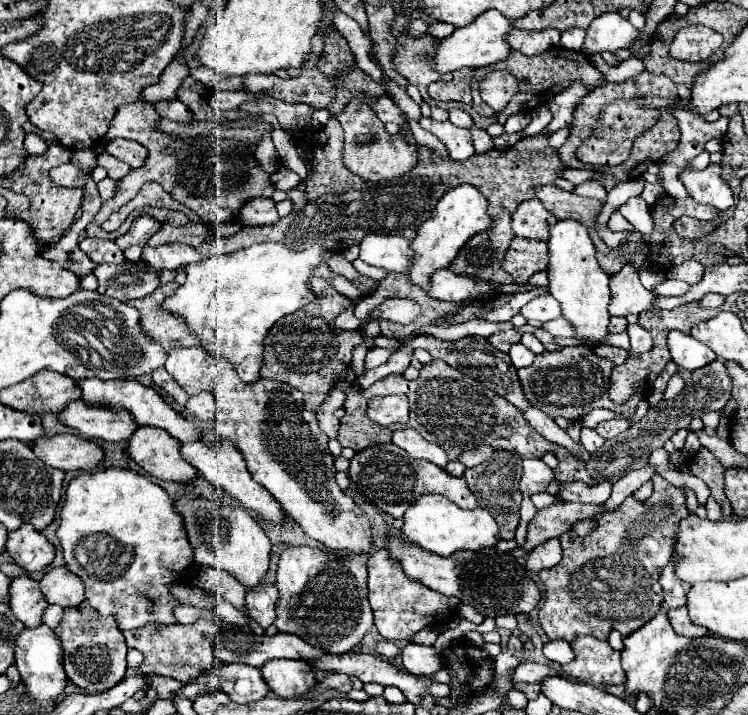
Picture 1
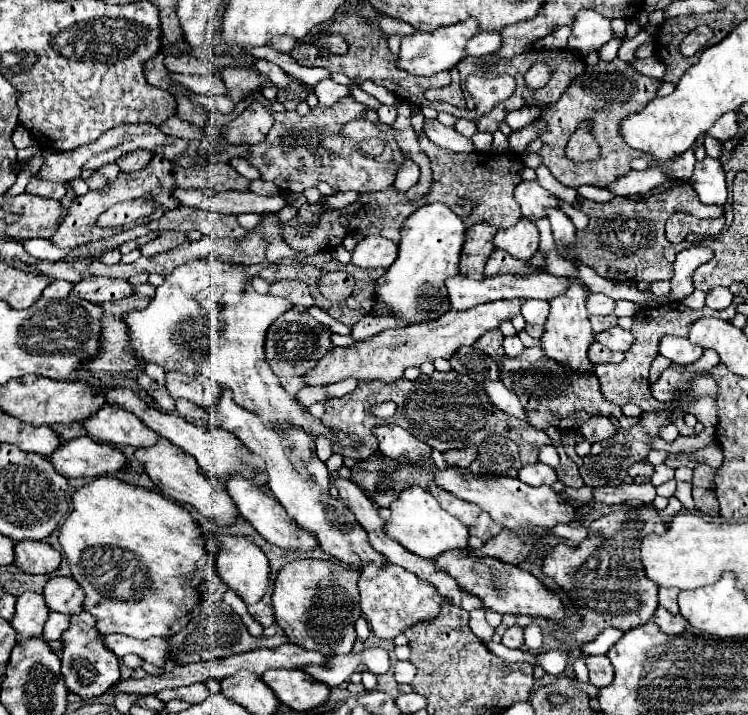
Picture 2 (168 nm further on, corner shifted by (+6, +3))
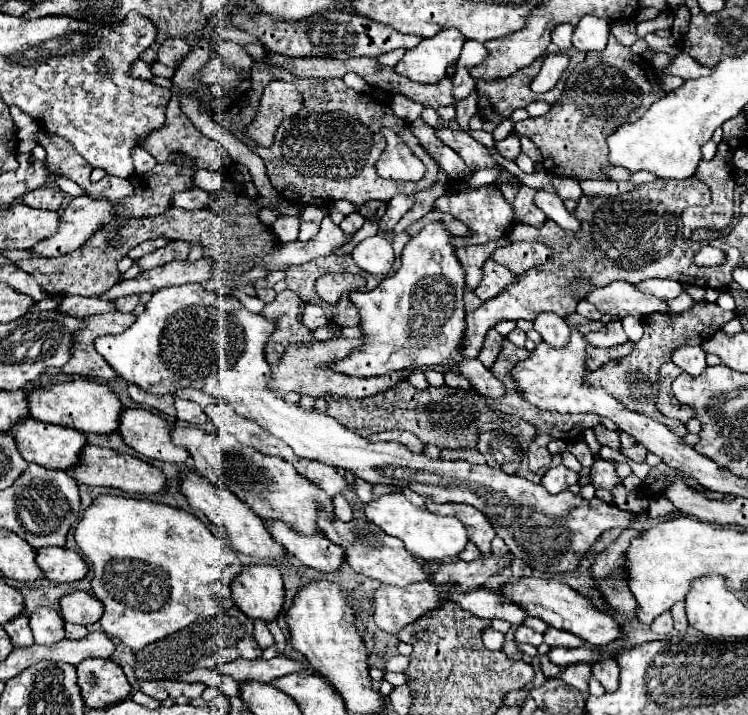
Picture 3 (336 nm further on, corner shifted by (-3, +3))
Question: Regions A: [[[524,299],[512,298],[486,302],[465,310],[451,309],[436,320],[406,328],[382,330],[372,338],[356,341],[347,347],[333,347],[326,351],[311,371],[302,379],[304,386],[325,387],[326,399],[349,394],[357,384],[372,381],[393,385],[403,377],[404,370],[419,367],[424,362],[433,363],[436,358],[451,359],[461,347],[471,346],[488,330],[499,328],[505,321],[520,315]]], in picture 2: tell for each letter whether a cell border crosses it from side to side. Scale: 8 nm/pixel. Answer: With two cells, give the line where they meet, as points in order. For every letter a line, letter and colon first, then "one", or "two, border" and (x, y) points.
A: two, border (357, 383), (349, 377), (330, 383), (325, 387)

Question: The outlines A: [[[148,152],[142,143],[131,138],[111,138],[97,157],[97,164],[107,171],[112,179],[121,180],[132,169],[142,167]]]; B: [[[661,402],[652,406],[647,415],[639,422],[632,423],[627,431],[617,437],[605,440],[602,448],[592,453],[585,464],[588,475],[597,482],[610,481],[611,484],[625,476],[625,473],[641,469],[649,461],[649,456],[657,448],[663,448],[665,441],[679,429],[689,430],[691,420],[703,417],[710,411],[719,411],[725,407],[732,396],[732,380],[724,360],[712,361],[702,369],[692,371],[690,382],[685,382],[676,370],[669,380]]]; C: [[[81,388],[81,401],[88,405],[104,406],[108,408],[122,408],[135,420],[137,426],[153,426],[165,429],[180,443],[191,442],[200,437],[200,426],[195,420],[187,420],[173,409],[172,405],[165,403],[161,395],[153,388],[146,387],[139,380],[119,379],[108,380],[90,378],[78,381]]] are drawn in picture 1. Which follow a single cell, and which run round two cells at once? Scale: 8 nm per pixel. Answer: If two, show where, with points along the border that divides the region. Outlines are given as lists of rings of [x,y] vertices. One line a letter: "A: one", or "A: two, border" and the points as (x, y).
A: two, border (104, 151), (120, 158), (132, 168)
B: two, border (686, 383), (673, 398), (662, 400)
C: one

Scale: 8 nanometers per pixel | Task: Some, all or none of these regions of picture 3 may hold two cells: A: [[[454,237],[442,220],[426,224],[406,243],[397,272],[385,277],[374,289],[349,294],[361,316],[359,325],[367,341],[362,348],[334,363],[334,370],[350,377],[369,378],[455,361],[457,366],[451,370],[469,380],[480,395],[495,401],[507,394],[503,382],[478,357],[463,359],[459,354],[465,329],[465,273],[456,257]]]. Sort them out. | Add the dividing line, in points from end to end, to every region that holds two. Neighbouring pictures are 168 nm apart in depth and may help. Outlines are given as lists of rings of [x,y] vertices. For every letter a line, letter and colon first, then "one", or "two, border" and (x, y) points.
A: one

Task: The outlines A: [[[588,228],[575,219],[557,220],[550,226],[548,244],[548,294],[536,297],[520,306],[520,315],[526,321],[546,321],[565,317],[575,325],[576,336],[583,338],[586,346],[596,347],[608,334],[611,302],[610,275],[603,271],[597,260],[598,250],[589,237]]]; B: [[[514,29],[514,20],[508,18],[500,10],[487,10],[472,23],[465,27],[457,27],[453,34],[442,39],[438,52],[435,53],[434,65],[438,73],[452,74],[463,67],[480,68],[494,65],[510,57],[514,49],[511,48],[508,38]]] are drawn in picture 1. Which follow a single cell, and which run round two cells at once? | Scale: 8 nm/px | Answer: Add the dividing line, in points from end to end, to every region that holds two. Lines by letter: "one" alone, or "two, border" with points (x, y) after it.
A: two, border (548, 294), (559, 303), (562, 316)
B: one

